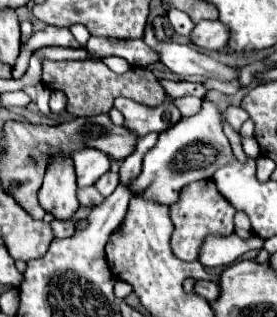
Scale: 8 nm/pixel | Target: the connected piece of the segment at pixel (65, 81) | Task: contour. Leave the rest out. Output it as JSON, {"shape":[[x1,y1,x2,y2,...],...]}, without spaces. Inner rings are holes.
{"shape":[[63,60,63,62,43,62,43,84,49,90,61,90,67,96,67,112,73,116,97,116,107,114,113,108,117,96,131,98,145,106,159,106,167,100,167,92,157,82,149,68,131,68,125,74,111,72,101,60]]}

